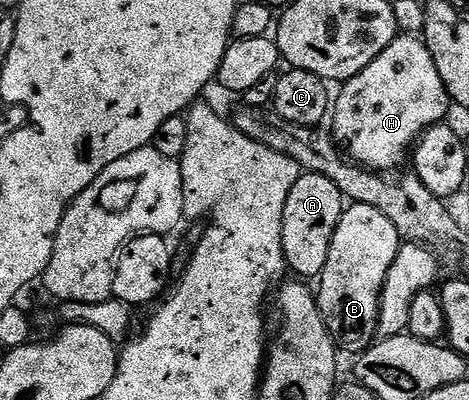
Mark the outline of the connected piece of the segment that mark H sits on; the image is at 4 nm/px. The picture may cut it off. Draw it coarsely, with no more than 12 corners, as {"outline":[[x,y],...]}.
{"outline":[[419,35],[350,77],[329,128],[356,165],[395,171],[447,113]]}

